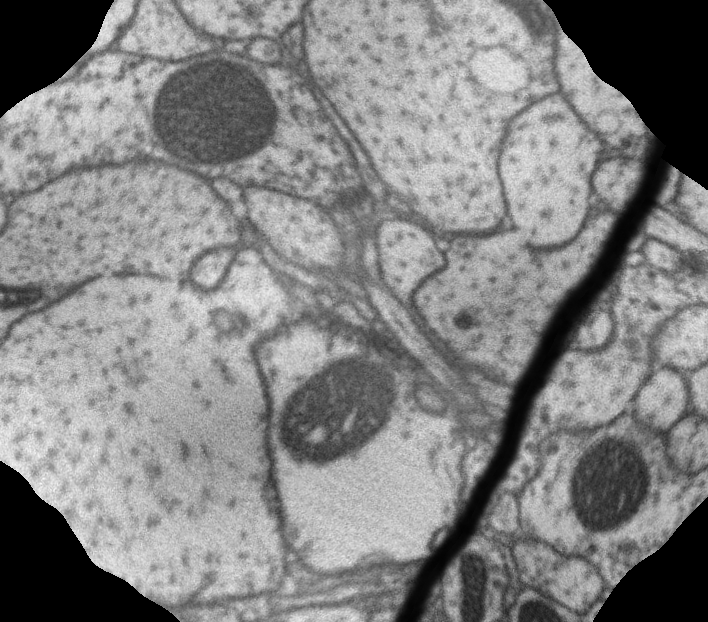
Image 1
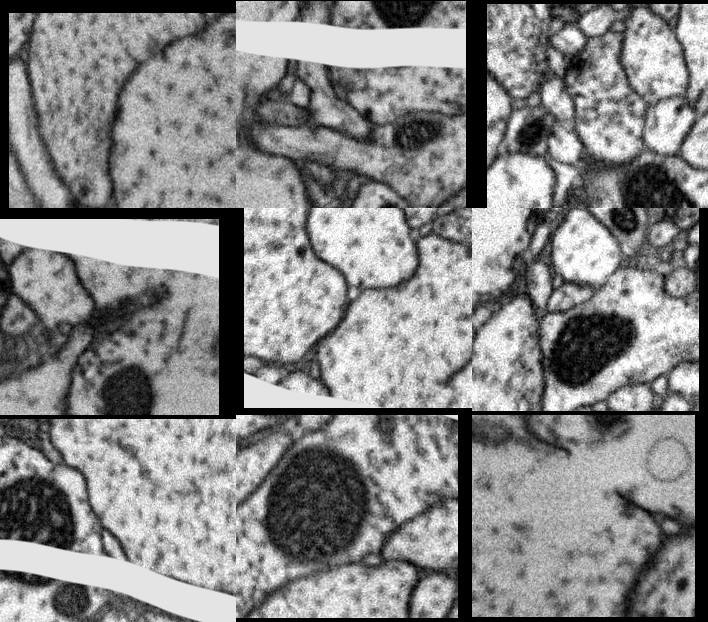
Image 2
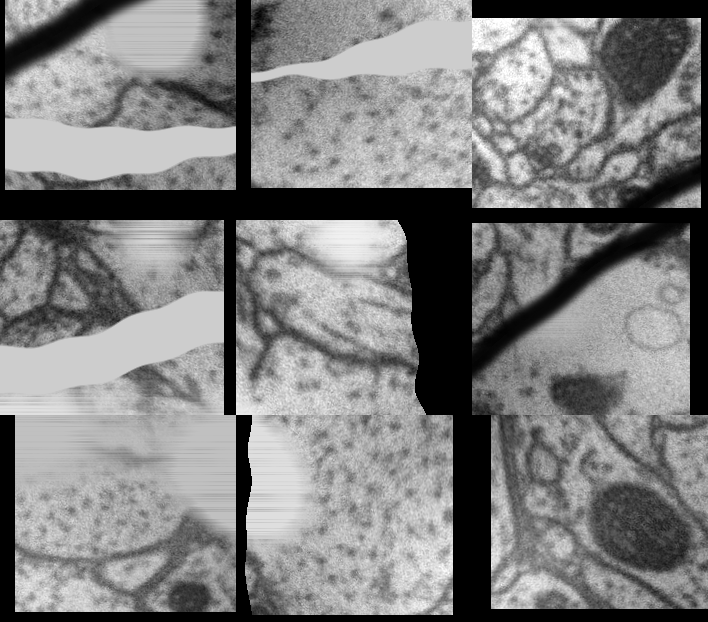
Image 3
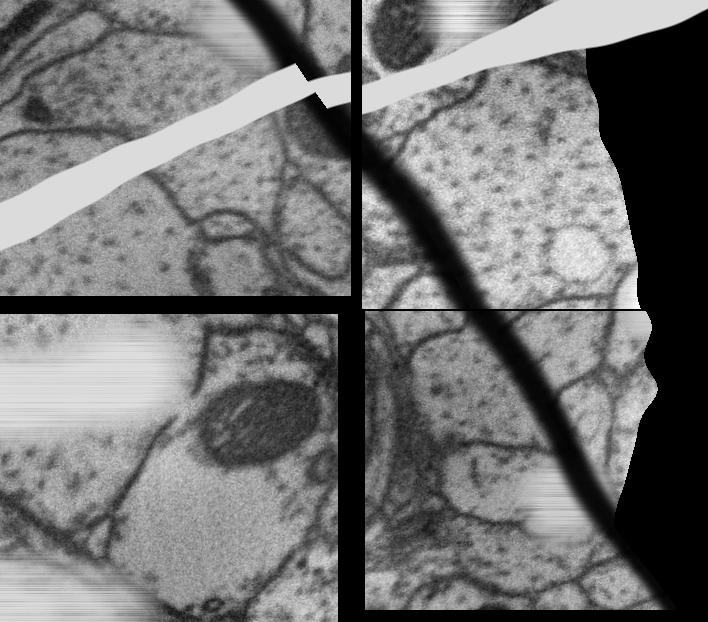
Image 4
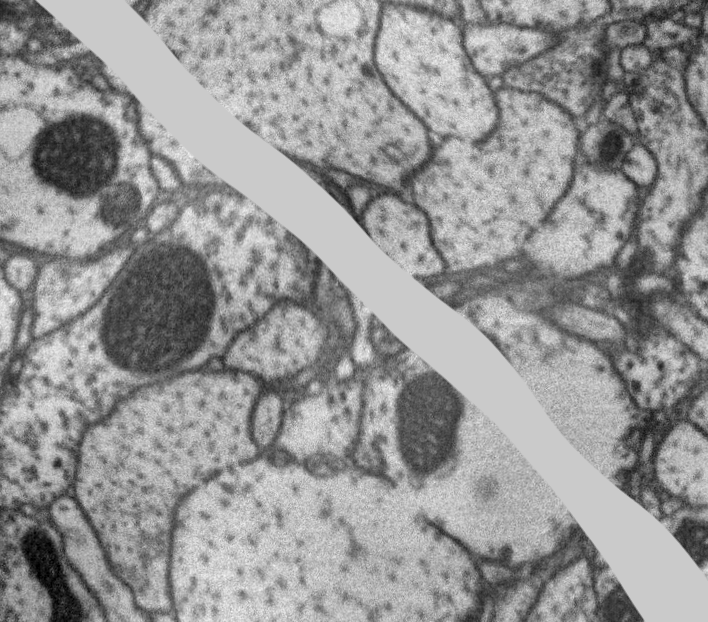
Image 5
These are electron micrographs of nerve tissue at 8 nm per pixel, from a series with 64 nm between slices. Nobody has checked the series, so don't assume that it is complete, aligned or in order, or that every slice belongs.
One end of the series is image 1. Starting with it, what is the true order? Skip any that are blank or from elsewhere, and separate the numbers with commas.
1, 4, 5, 2, 3

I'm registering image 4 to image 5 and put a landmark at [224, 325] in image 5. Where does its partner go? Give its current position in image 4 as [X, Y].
[331, 168]

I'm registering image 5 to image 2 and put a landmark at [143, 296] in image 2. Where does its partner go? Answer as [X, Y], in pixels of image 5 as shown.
[494, 259]

